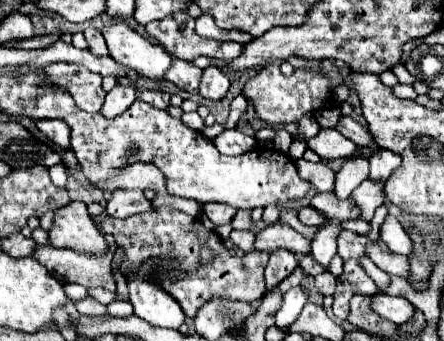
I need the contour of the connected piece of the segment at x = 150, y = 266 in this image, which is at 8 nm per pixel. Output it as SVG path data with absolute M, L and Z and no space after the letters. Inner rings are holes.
M171 206L153 208L125 220L107 216L105 220L99 220L97 226L103 234L113 236L115 244L125 250L121 274L125 278L137 276L157 284L179 302L189 318L193 318L203 302L213 296L253 302L265 294L263 270L269 260L267 252L253 250L243 258L233 256L233 252L223 246L223 240L215 232L207 230L199 218L193 218ZM203 244L215 252L215 260L211 264L201 264L199 260L199 248Z

